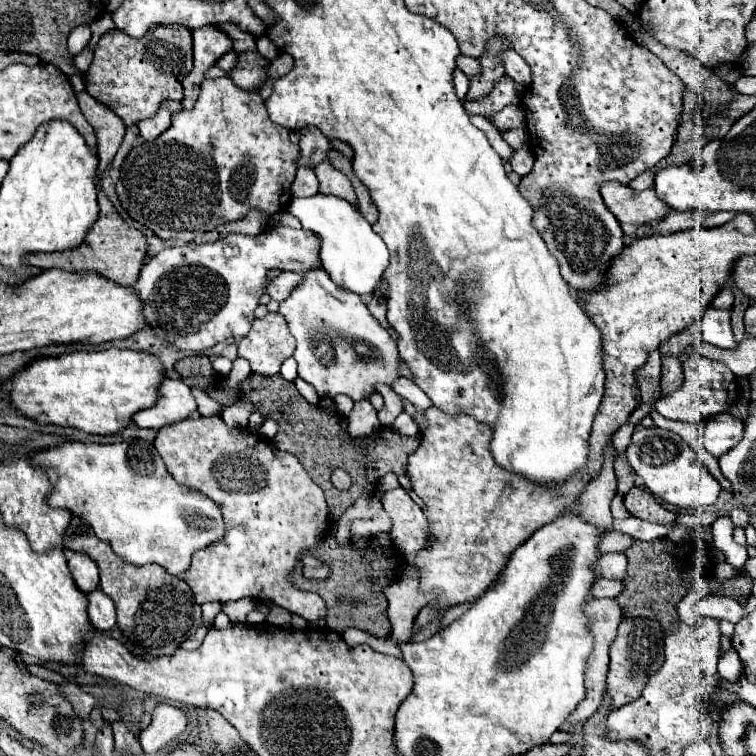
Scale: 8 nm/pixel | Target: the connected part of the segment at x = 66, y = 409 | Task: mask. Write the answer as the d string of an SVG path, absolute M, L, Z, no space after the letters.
M108 348L102 352L70 352L58 358L38 358L28 366L28 370L20 370L12 382L8 382L8 402L26 418L36 424L56 424L78 428L88 434L114 434L132 424L132 414L144 408L150 408L158 398L158 386L164 378L162 364L156 356L148 352L132 352Z

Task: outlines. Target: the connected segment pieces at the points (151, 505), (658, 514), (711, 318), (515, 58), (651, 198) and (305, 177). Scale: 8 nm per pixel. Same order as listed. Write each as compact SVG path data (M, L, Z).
M130 440L120 444L84 444L84 442L64 442L56 448L40 450L32 456L32 464L36 468L46 470L52 492L46 502L52 508L64 508L76 516L82 516L90 522L96 536L102 542L108 542L116 554L120 554L126 562L142 566L156 562L166 568L170 574L184 574L190 568L190 556L204 546L220 540L224 536L224 522L218 506L190 490L180 486L166 470L164 460L158 450L142 440Z
M634 486L626 496L624 496L624 504L628 508L628 512L640 520L646 522L654 522L654 524L668 524L676 520L676 514L662 508L652 494L644 492L642 488Z
M706 308L700 318L700 326L706 342L716 344L720 348L736 348L736 342L730 330L730 312Z
M506 50L500 52L500 58L504 58L504 70L514 82L522 86L528 86L532 82L532 72L520 54L516 54L514 50Z
M606 182L600 188L600 194L608 206L608 210L622 222L634 228L658 222L664 214L670 214L668 208L654 192L654 188L636 192L630 186L622 186L618 182Z
M302 168L296 172L296 180L292 182L292 198L302 198L302 196L312 196L318 192L318 178L312 168Z

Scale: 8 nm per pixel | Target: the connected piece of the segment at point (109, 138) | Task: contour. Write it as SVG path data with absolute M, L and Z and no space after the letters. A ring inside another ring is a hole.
M86 90L78 92L78 104L82 108L82 114L90 122L90 126L96 132L96 144L98 144L98 156L100 156L100 172L104 172L106 164L114 158L124 132L126 124L112 112L108 106L96 102Z

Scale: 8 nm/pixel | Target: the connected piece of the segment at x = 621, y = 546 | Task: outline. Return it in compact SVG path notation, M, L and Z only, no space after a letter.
M608 532L600 540L600 552L620 552L626 550L626 546L632 546L632 538L622 532Z

